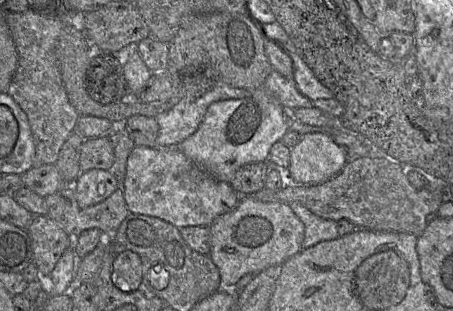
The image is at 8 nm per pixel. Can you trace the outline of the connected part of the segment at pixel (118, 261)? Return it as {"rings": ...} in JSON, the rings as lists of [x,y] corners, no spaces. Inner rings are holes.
{"rings":[[[124,251],[115,255],[112,273],[114,285],[123,292],[143,289],[143,267],[138,254]]]}

